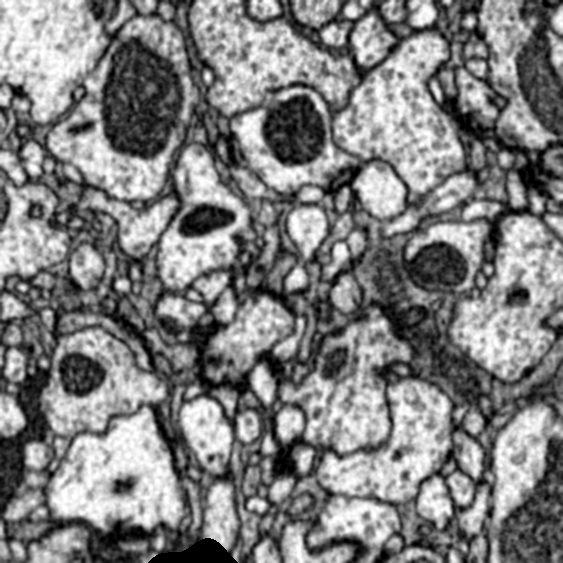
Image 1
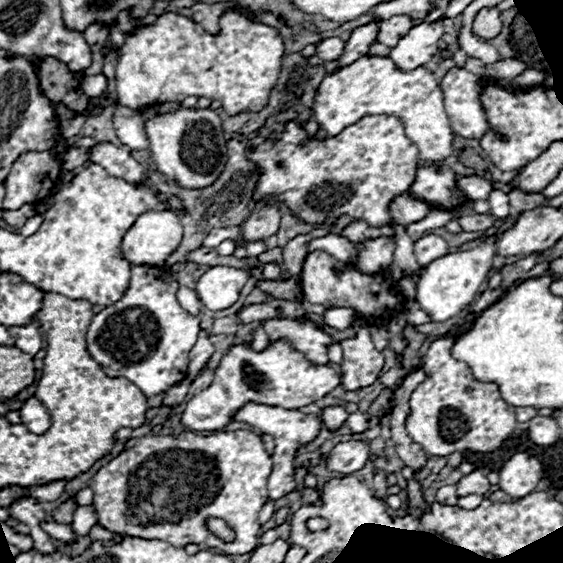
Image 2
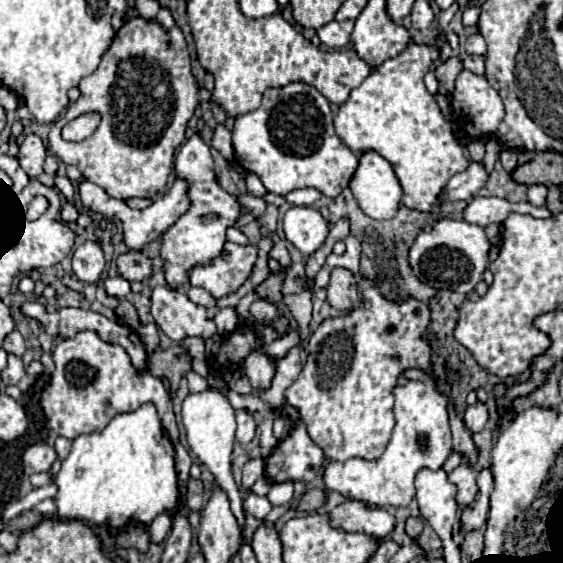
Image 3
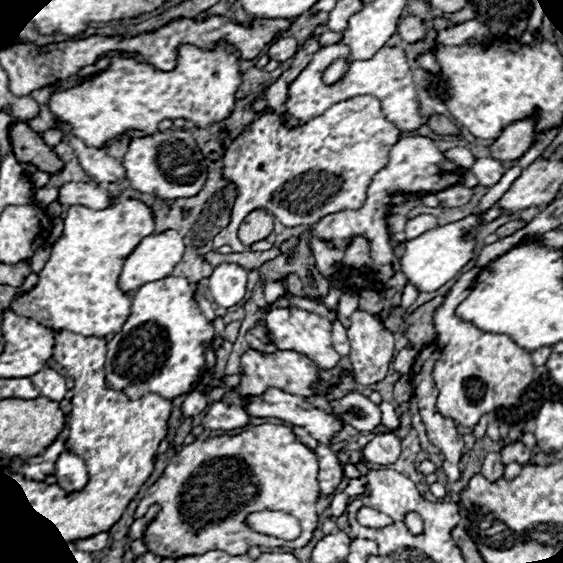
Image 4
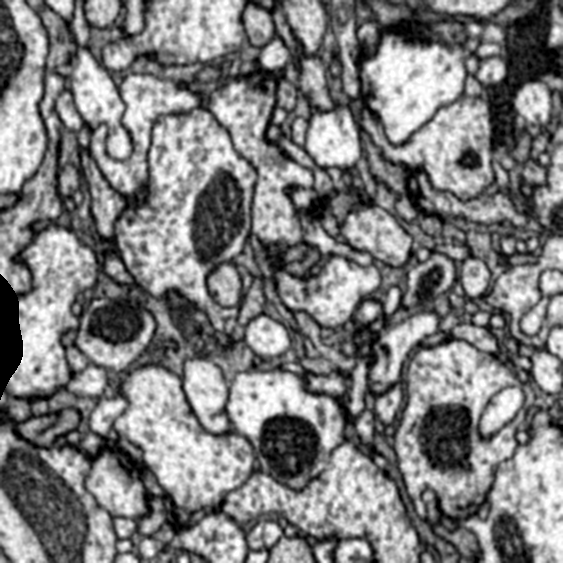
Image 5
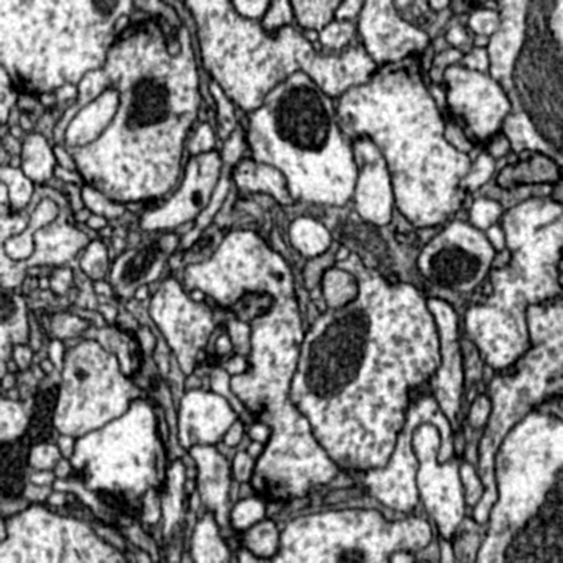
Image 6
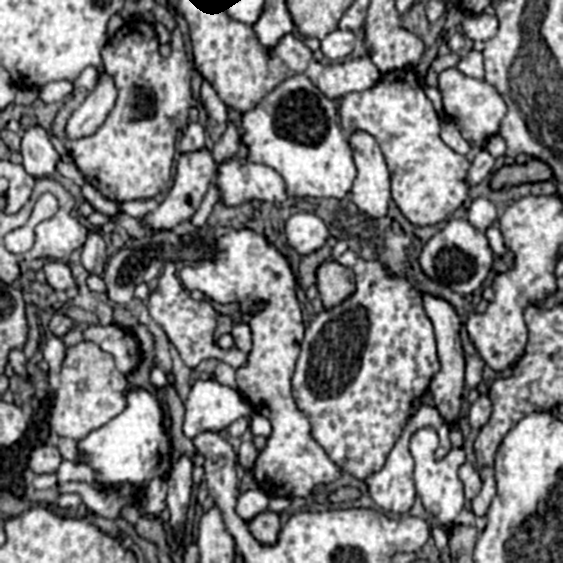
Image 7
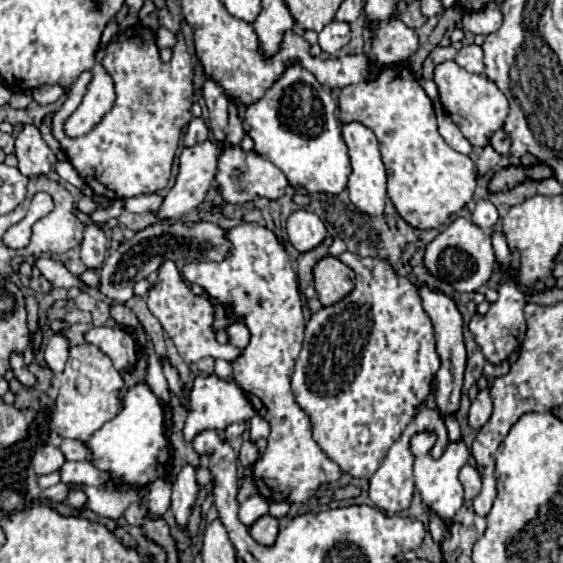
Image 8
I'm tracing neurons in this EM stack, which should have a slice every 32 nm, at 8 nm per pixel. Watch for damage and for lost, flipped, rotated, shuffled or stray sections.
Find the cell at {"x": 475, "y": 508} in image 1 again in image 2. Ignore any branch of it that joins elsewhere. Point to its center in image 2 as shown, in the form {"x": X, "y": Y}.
{"x": 416, "y": 5}

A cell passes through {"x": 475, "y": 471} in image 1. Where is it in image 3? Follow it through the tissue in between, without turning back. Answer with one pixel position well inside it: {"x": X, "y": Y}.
{"x": 461, "y": 437}

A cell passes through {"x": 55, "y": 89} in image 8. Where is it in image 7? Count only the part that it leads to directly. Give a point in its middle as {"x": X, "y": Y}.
{"x": 54, "y": 92}

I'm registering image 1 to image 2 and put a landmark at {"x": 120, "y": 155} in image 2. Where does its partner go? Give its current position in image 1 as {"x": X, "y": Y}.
{"x": 464, "y": 192}

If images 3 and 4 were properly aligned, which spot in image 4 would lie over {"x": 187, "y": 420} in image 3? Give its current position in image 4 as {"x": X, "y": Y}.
{"x": 449, "y": 275}

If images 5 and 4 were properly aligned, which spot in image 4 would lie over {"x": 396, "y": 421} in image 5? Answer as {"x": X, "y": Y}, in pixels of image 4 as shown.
{"x": 208, "y": 435}

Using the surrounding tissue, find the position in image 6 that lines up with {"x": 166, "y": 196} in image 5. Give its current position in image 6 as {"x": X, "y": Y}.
{"x": 386, "y": 380}

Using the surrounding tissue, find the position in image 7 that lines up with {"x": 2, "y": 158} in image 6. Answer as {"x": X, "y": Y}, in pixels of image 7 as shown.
{"x": 2, "y": 152}

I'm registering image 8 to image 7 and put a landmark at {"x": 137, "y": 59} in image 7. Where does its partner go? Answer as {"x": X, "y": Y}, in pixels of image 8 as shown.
{"x": 136, "y": 62}

